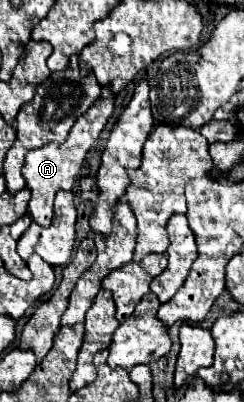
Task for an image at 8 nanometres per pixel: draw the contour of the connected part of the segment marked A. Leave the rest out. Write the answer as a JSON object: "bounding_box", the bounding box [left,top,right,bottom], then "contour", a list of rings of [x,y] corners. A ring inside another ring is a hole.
{"bounding_box":[22,87,114,227],"contour":[[[102,87],[102,93],[100,93],[98,101],[94,101],[94,105],[90,105],[90,109],[82,117],[78,117],[78,121],[74,123],[74,129],[70,129],[70,135],[68,135],[68,139],[64,143],[60,143],[60,145],[50,143],[50,145],[46,145],[42,149],[26,153],[26,163],[24,163],[22,175],[26,179],[26,187],[32,193],[30,203],[28,203],[28,215],[32,217],[34,223],[38,223],[42,227],[48,227],[52,223],[54,195],[60,189],[70,191],[74,187],[74,181],[76,181],[76,177],[78,177],[78,173],[82,169],[84,157],[90,151],[92,143],[98,139],[104,125],[108,123],[112,111],[114,111],[114,97],[112,97],[108,87]]]}

